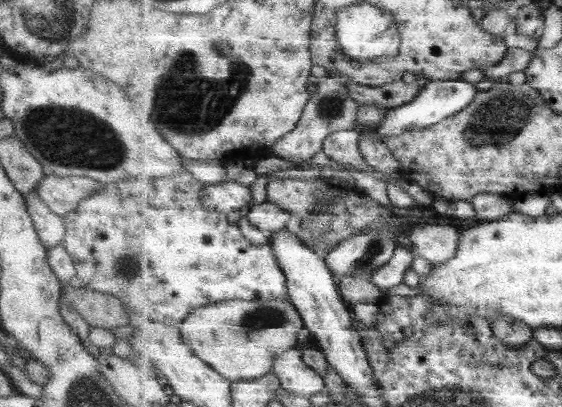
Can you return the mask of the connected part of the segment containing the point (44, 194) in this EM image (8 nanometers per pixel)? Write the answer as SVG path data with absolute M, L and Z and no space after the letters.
M45 176L38 185L38 197L51 212L64 217L80 200L99 192L103 184L86 177Z

